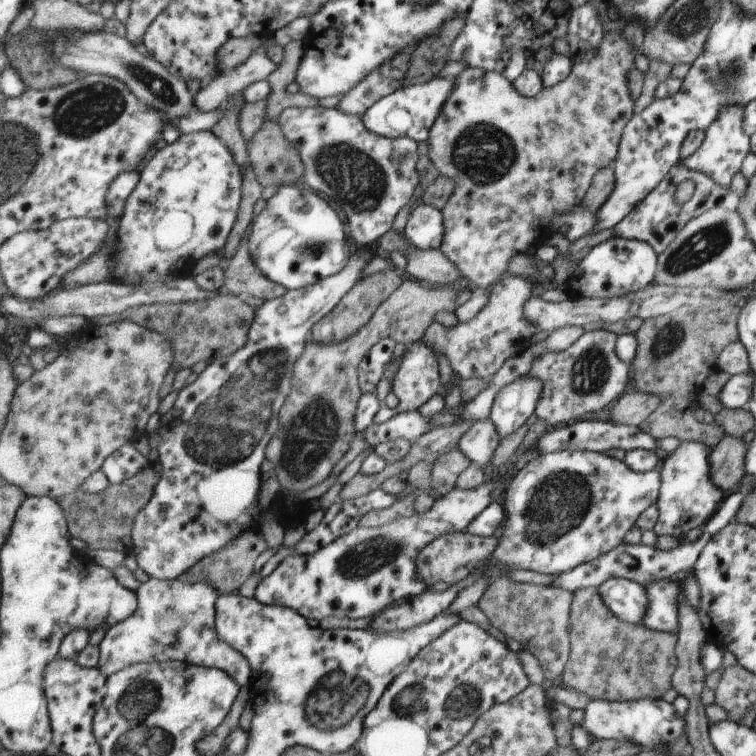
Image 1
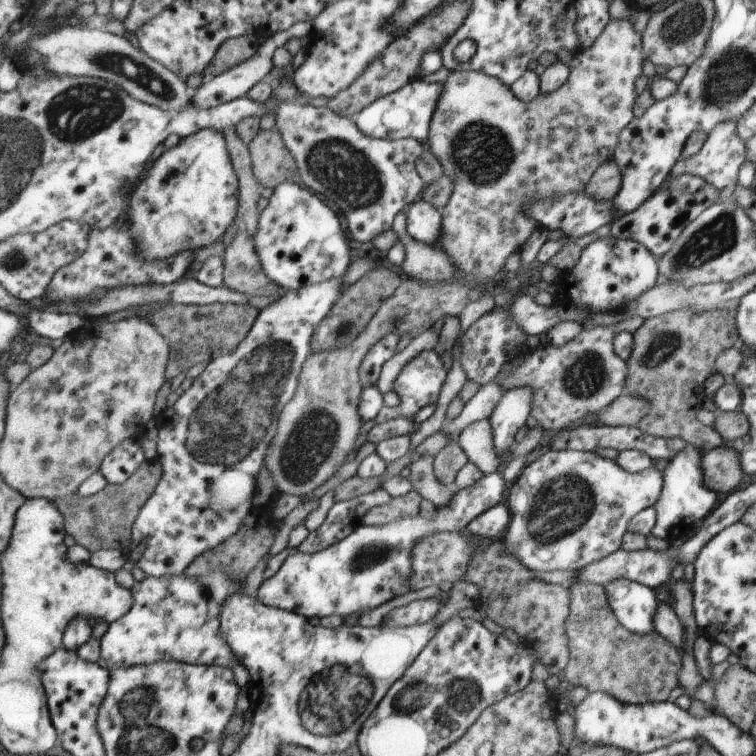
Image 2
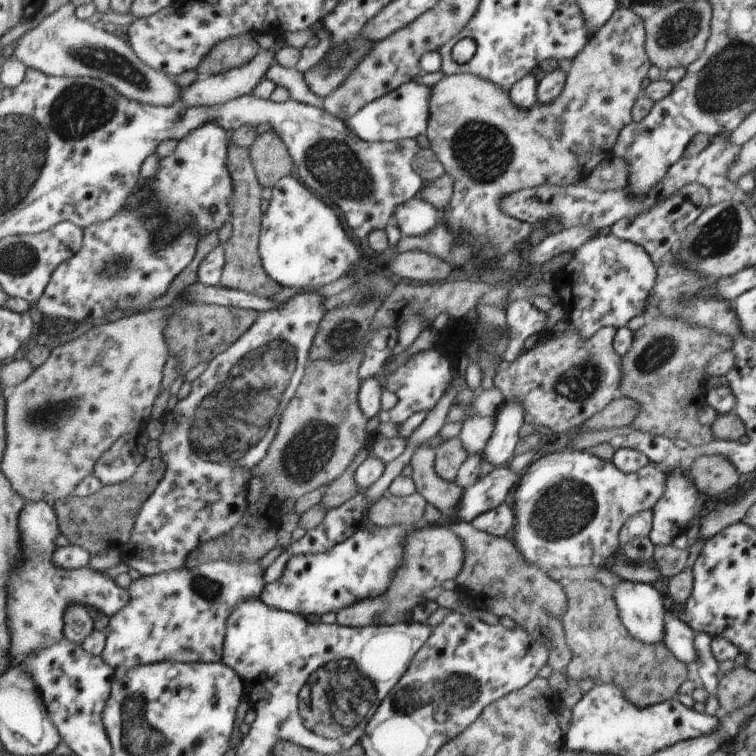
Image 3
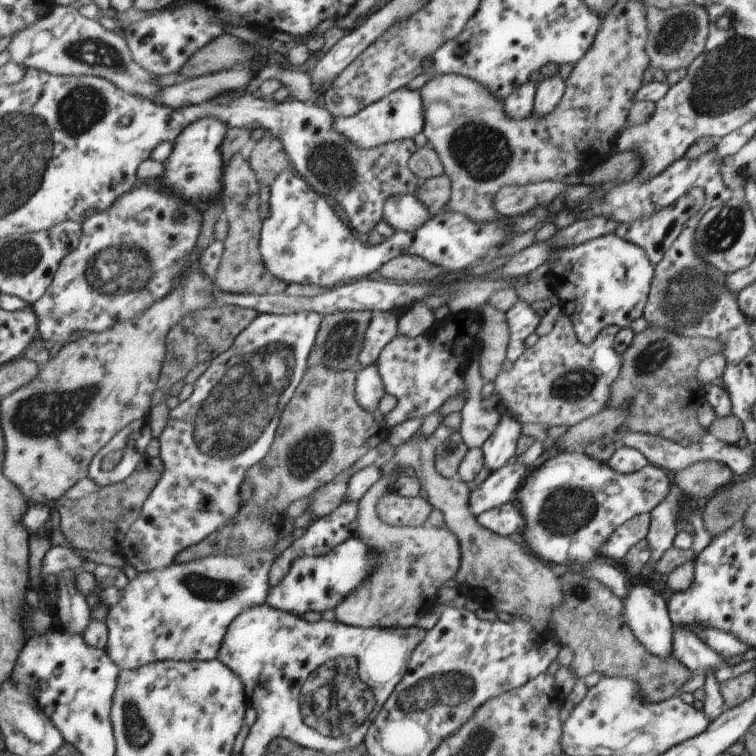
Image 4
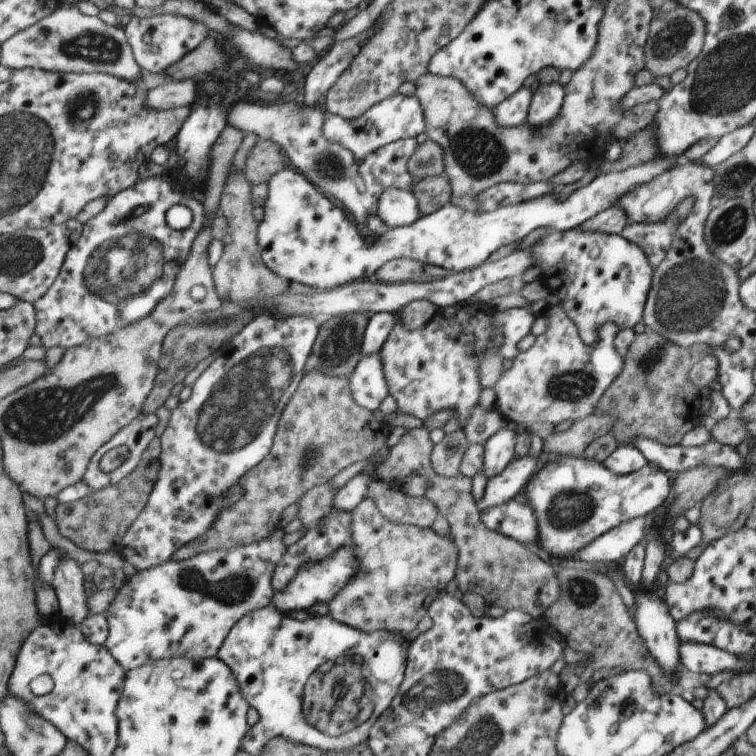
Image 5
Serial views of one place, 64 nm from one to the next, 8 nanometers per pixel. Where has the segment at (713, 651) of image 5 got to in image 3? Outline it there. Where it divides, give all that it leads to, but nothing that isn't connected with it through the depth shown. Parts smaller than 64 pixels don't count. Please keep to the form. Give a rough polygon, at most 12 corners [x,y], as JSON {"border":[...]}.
{"border":[[665,614],[665,645],[695,666],[695,632],[680,617]]}

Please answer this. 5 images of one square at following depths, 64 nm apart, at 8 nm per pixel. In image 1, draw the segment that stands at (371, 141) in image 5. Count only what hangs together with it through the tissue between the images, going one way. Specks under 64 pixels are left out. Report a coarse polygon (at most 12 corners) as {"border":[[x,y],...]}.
{"border":[[437,75],[398,89],[362,116],[393,139],[428,140],[456,86]]}

